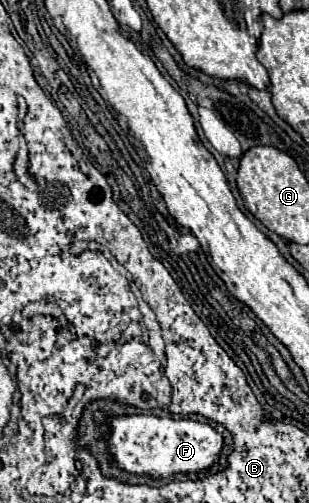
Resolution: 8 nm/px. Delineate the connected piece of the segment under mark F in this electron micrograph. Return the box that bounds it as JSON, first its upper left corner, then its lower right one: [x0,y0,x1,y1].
[95,412,223,478]

